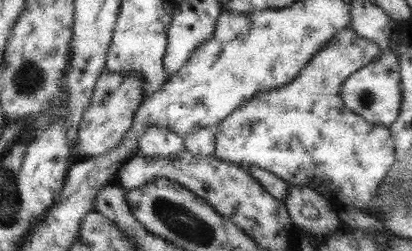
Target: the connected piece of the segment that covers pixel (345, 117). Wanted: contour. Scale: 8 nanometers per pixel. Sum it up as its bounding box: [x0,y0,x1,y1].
[212,26,394,211]

